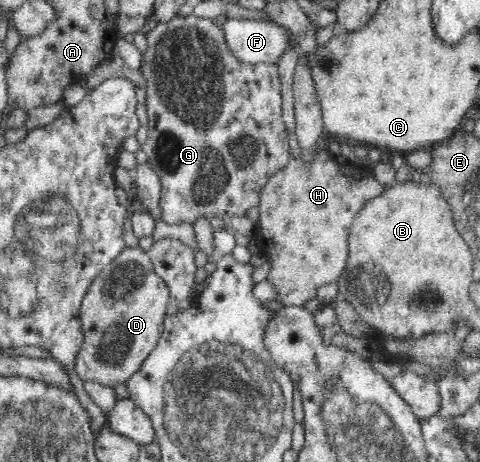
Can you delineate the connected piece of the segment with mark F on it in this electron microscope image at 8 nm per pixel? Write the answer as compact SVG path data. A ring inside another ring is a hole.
M228 18L223 34L230 51L245 64L276 65L294 33L274 20Z

